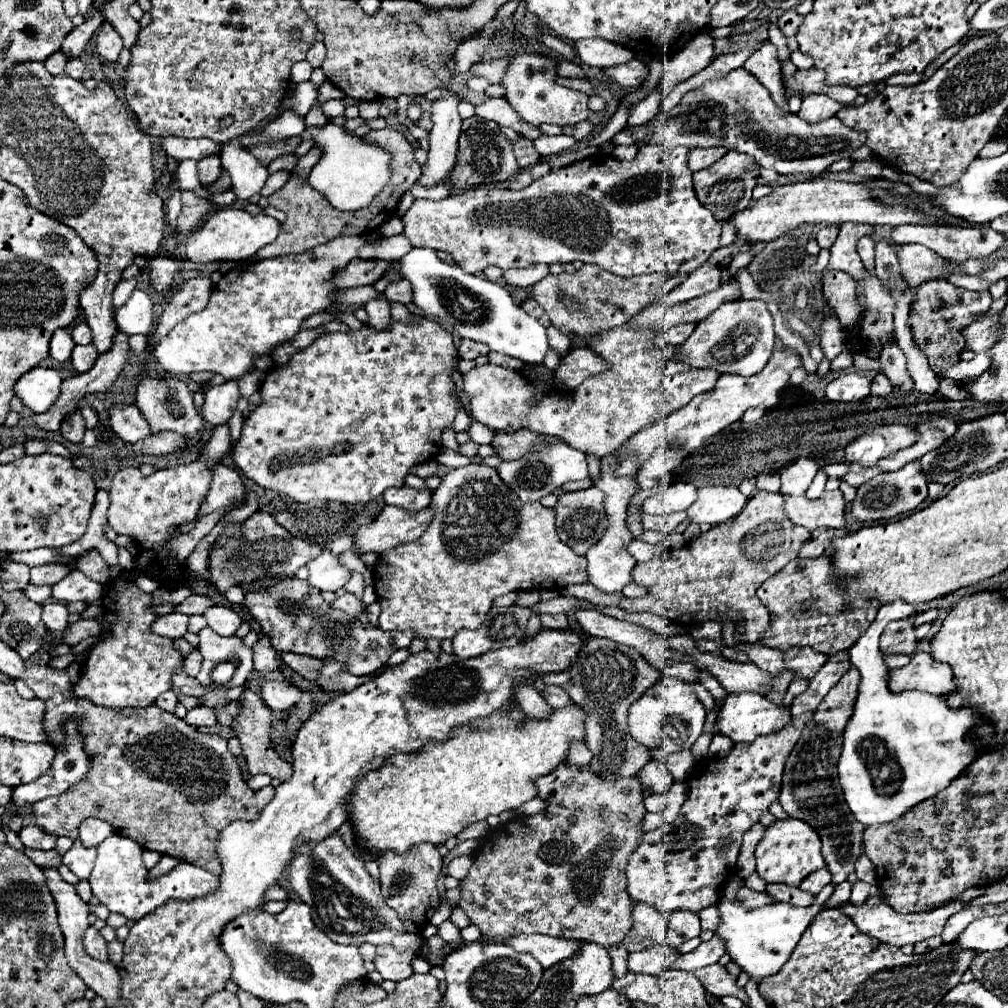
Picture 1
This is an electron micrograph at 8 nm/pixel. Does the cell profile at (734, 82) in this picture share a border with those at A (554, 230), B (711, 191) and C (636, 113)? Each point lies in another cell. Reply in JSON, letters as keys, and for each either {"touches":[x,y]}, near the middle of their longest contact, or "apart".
{"A":{"touches":[665,148]},"B":{"touches":[746,154]},"C":{"touches":[652,117]}}

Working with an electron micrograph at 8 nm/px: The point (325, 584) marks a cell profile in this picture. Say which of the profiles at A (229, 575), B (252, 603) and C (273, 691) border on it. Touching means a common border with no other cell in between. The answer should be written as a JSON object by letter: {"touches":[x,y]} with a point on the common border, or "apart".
{"A":{"touches":[314,557]},"B":{"touches":[313,586]},"C":"apart"}

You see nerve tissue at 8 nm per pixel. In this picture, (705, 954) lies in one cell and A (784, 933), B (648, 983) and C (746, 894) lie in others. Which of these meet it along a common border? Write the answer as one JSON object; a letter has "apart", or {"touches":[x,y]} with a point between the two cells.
{"A":{"touches":[723,941]},"B":"apart","C":"apart"}

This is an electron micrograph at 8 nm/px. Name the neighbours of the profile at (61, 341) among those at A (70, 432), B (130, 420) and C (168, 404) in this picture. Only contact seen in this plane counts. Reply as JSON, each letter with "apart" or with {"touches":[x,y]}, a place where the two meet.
{"A":"apart","B":"apart","C":"apart"}

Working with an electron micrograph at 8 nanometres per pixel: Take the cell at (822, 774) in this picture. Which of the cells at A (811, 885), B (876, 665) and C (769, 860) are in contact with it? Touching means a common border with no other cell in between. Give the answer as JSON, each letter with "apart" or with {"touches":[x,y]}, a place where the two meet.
{"A":{"touches":[830,873]},"B":{"touches":[841,750]},"C":{"touches":[816,832]}}

